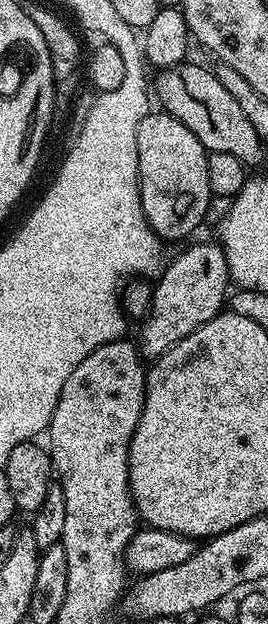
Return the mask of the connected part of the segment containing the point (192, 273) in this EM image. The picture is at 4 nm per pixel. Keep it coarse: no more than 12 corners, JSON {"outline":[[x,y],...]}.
{"outline":[[218,243],[187,248],[155,284],[138,343],[157,358],[224,311]]}

